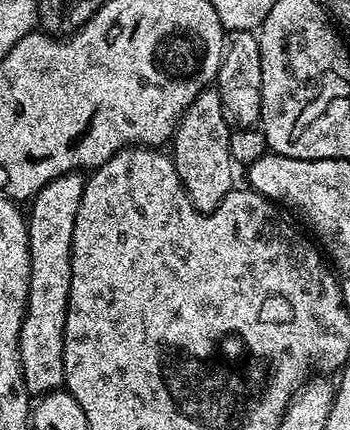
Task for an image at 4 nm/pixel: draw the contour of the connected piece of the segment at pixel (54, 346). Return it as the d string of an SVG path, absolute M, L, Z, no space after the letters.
M69 171L41 187L29 204L30 211L28 207L30 292L26 316L20 325L20 365L24 369L24 385L34 397L57 391L66 382L64 321L68 293L72 289L72 229L76 229L76 213L80 209L80 197L84 197L86 181L85 174Z

